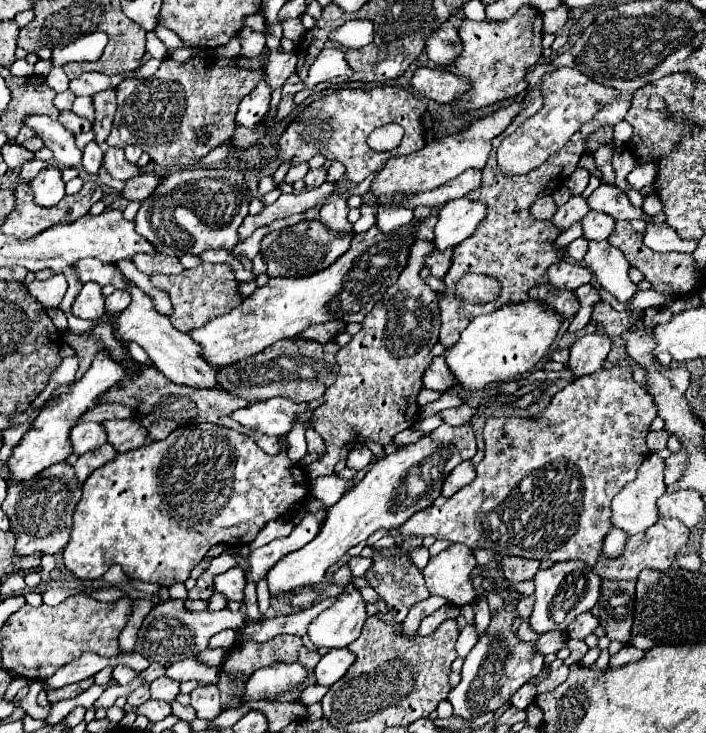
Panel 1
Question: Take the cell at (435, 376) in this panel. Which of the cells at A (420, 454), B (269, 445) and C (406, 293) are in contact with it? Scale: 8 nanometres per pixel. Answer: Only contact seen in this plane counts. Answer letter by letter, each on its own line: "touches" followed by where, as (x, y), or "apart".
A: apart
B: apart
C: touches (424, 371)

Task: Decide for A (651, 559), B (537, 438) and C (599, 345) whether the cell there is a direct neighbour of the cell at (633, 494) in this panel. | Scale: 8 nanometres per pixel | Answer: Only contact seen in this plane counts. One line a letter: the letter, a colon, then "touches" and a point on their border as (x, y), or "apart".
A: touches (645, 530)
B: touches (622, 488)
C: apart

